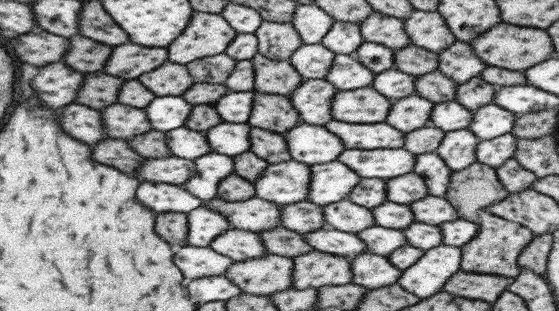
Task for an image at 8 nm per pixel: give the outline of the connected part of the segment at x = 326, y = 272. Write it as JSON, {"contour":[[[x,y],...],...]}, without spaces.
{"contour":[[[311,250],[291,258],[291,287],[317,289],[351,282],[349,260],[341,256]]]}

